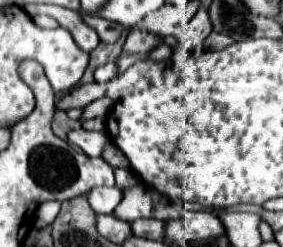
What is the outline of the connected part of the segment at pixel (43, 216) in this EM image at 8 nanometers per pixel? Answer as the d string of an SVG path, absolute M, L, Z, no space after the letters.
M49 202L49 204L41 204L35 212L35 220L37 220L37 228L47 228L53 224L53 220L57 218L61 208L61 202Z

